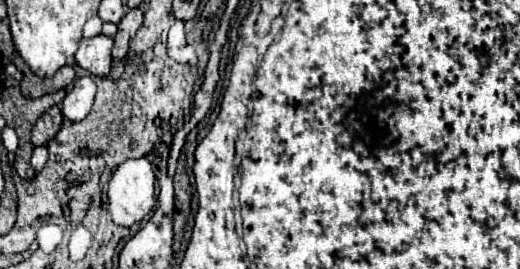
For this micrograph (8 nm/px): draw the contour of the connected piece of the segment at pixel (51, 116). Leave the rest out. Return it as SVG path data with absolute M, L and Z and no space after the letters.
M58 106L50 108L46 114L40 116L40 120L32 128L32 144L34 146L46 146L60 130L62 126L62 112Z

